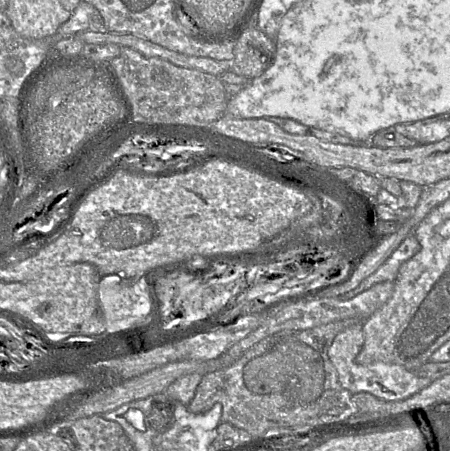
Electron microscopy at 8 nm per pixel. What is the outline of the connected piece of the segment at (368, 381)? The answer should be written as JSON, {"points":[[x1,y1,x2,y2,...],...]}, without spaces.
{"points":[[353,324,350,327,338,333,328,349,328,356,337,370,338,378,341,385,345,389,350,391,352,394,360,392,368,392,376,396,377,398,387,402,398,401,410,397,411,395,429,386,431,382,434,381,430,380,429,378,419,377,413,371,408,370,399,364,382,362,382,361,372,362,370,364,358,364,356,362,356,356,360,352,363,344,364,344,364,334,362,329,362,324]]}

